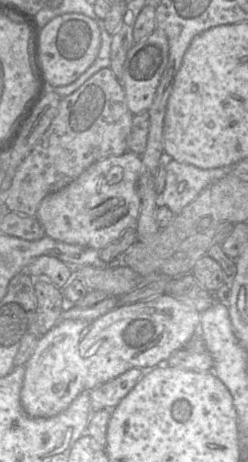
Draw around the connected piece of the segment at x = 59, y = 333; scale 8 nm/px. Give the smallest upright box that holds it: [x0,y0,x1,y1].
[21,294,201,418]

